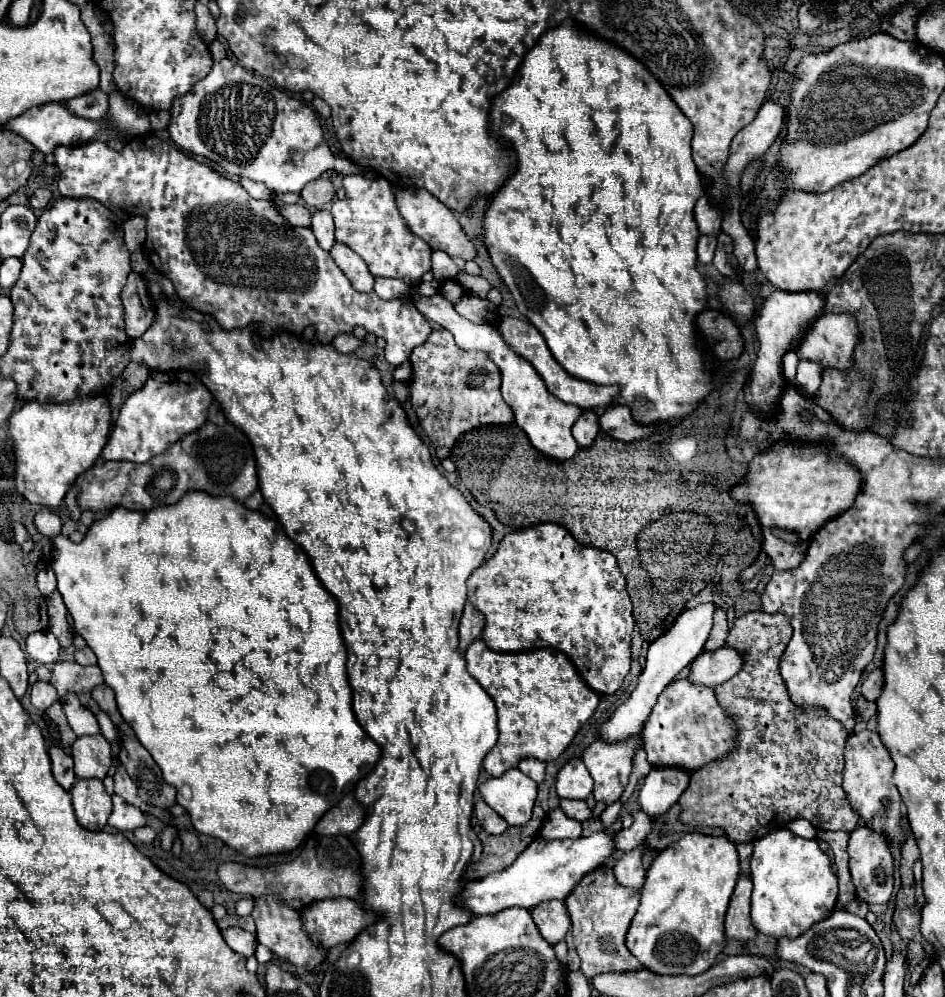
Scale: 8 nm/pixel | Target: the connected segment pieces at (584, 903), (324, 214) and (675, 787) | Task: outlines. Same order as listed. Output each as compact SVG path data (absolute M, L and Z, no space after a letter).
M604 865L588 873L568 895L566 907L572 919L574 945L580 955L580 971L588 979L608 971L622 973L642 969L642 963L638 963L638 959L634 959L634 955L626 947L626 931L630 929L638 905L640 905L640 893L618 885L612 865Z
M318 209L312 215L312 231L320 243L320 247L324 247L326 251L330 251L330 247L334 245L334 221L328 209Z
M654 767L646 775L644 785L638 793L640 811L650 819L664 815L680 799L682 791L686 791L688 779L690 773L684 769Z

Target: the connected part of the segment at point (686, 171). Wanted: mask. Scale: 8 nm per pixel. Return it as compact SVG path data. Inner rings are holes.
M564 23L548 29L542 39L526 53L514 83L506 91L498 93L490 103L490 133L500 135L500 143L516 155L516 167L510 177L488 195L488 205L482 215L484 243L488 247L492 265L500 273L502 281L510 289L518 311L544 335L548 349L554 359L574 377L598 383L598 385L620 385L618 405L632 409L632 417L638 423L662 423L690 413L714 387L710 367L712 357L702 355L702 343L698 343L694 319L706 307L706 283L696 271L696 241L698 225L694 221L694 203L704 193L702 179L690 155L692 127L690 121L678 111L678 105L666 95L666 89L650 75L648 67L642 67L634 55L606 43L606 39L592 37L580 29L578 23Z

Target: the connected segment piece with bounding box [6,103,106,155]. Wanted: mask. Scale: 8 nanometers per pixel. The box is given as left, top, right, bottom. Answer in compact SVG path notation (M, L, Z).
M46 103L46 105L34 107L34 109L22 113L20 117L10 119L6 123L6 129L10 129L16 135L20 135L28 143L32 143L34 149L38 149L38 151L42 151L46 155L50 155L58 145L78 145L78 143L86 143L86 141L90 141L94 137L96 131L100 131L104 127L106 125L102 125L102 123L94 123L94 121L80 119L80 117L72 115L62 103Z

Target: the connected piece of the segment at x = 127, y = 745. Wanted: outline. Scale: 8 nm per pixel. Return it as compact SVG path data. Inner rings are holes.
M122 735L118 759L126 767L130 779L134 779L138 795L146 805L156 805L162 811L168 811L176 805L176 789L164 783L160 767L136 737Z

